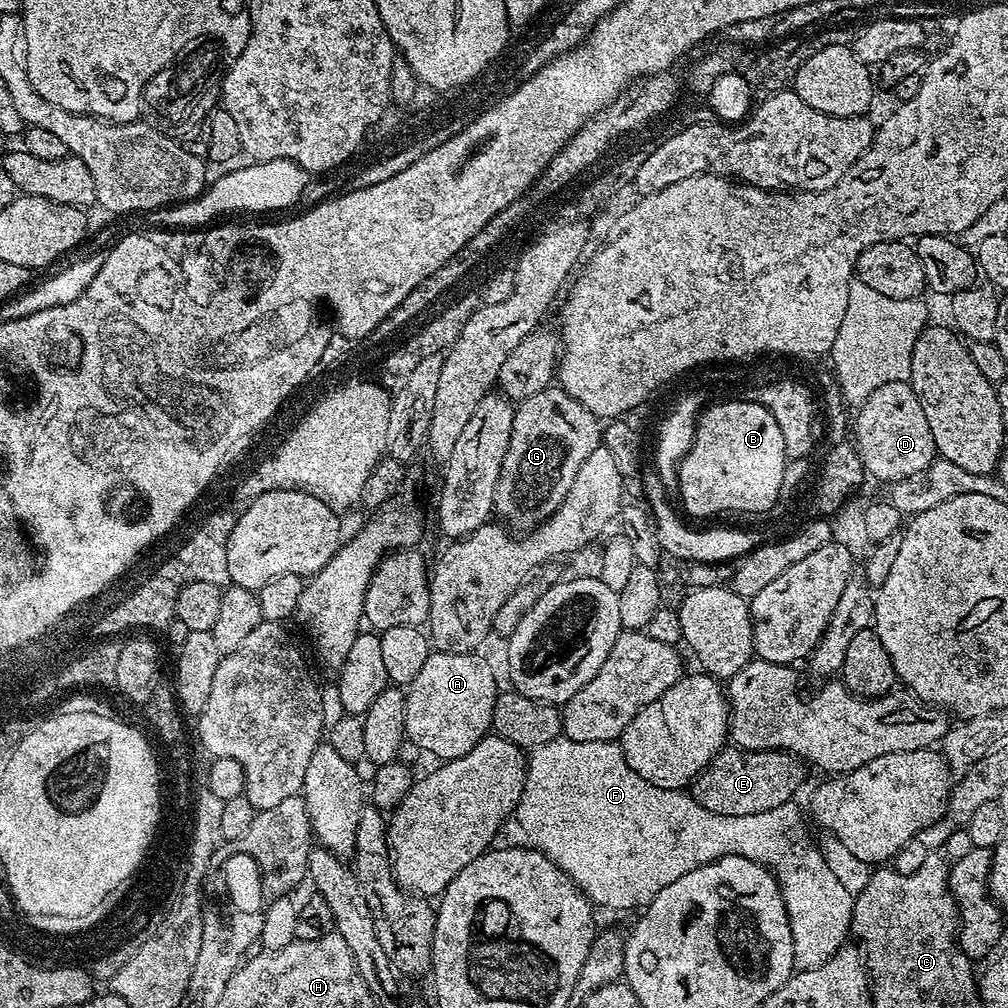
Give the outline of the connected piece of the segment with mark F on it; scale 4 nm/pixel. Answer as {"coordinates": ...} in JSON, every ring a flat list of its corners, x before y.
{"coordinates":[[561,738,527,753,524,789,514,820,528,835,527,843,531,847,537,852,545,852,568,873,576,887,590,897,593,905,600,907,601,904,604,908,643,909,662,886,678,882,682,874,690,874,690,870,698,866,722,856,750,858,771,870,780,883,780,893,790,918,796,968,817,968,826,959,824,916,851,917,854,894,844,889,830,866,826,866,823,851,812,845,812,836,796,803,795,799,787,800,782,806,774,806,774,810,762,810,762,814,714,814,714,810,706,810,706,806,698,803,687,791,654,786,646,782,646,778,638,778,638,774,630,770,619,743,574,742]]}

